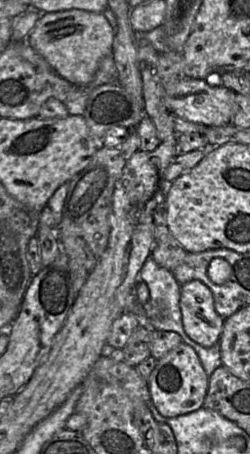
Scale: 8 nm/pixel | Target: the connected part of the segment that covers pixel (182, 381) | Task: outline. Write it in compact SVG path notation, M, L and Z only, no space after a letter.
M182 342L157 360L147 385L153 406L163 417L171 418L203 408L209 375L204 370L196 351Z

